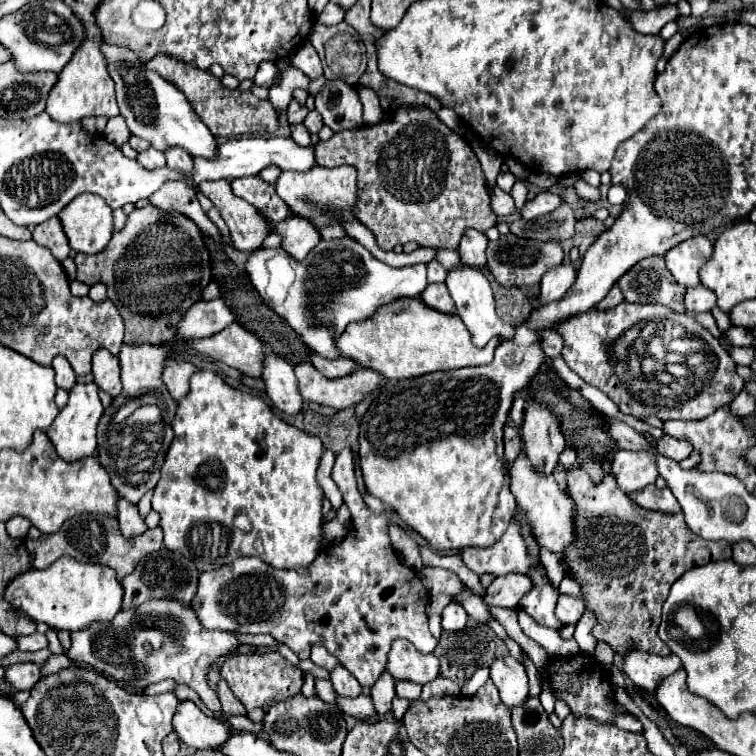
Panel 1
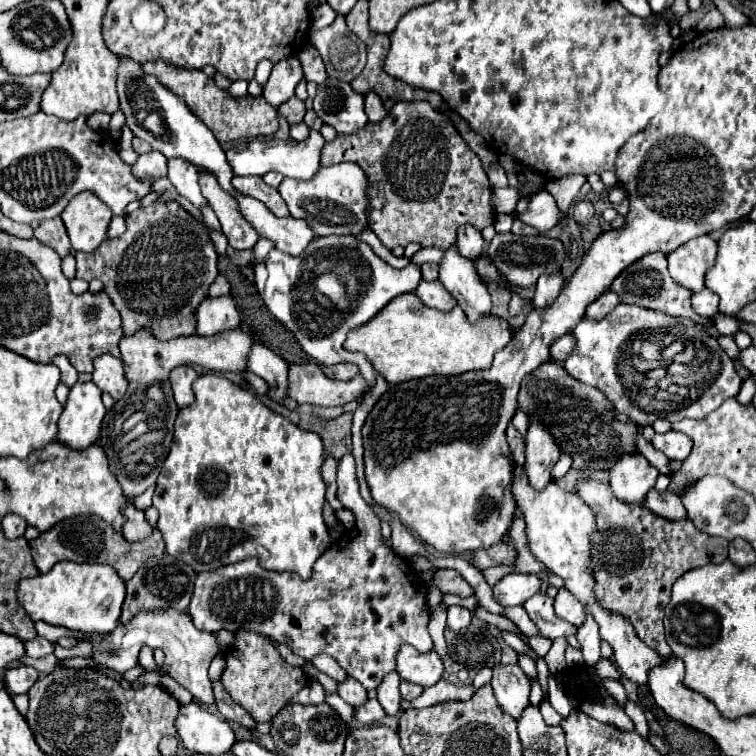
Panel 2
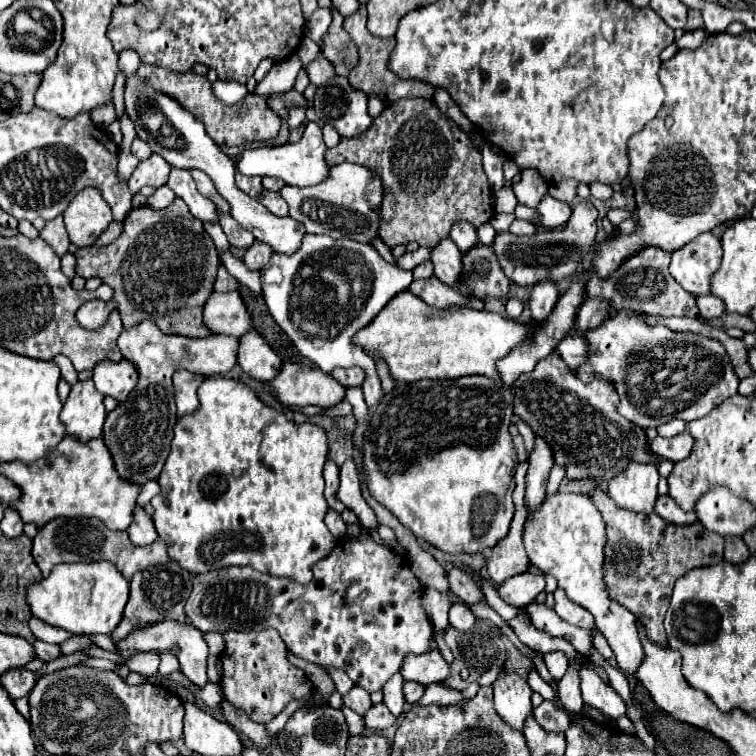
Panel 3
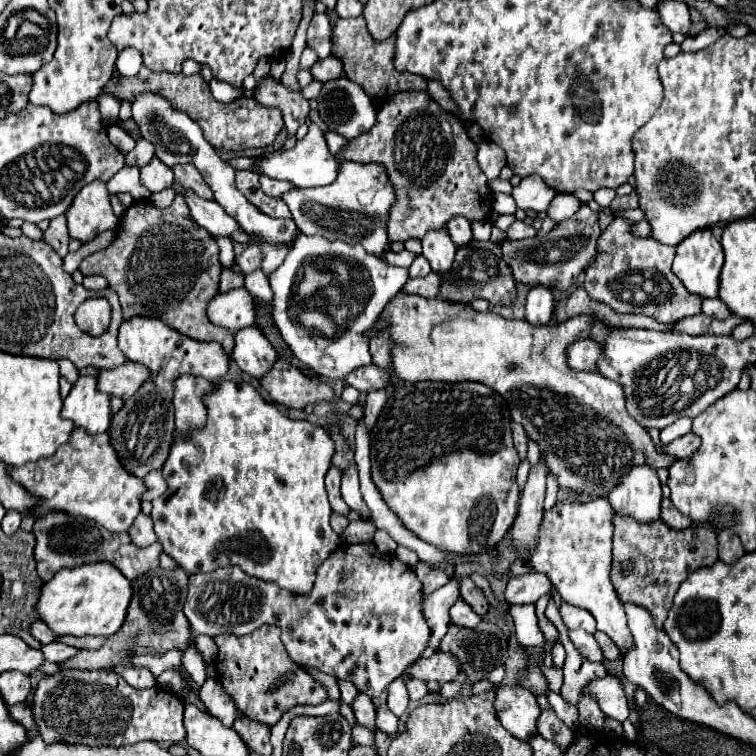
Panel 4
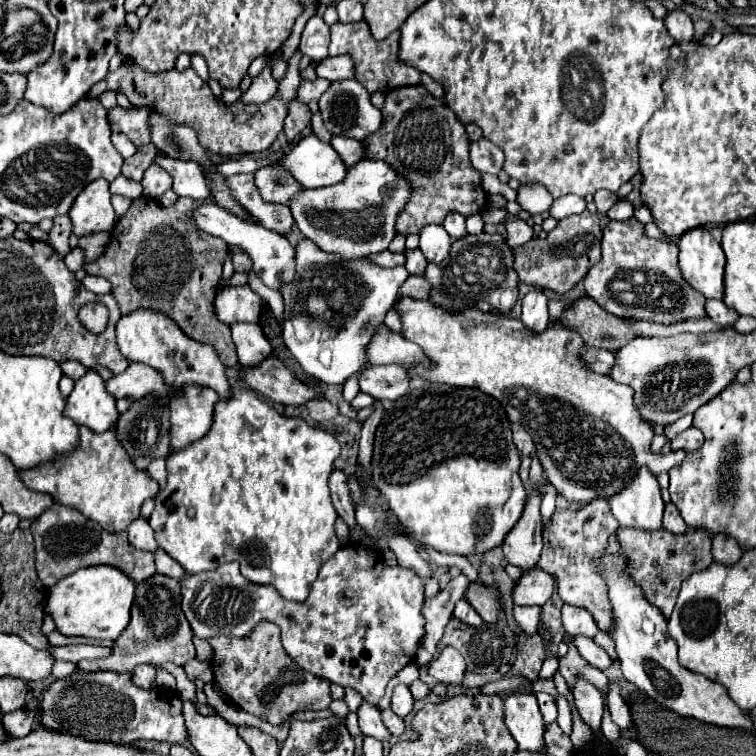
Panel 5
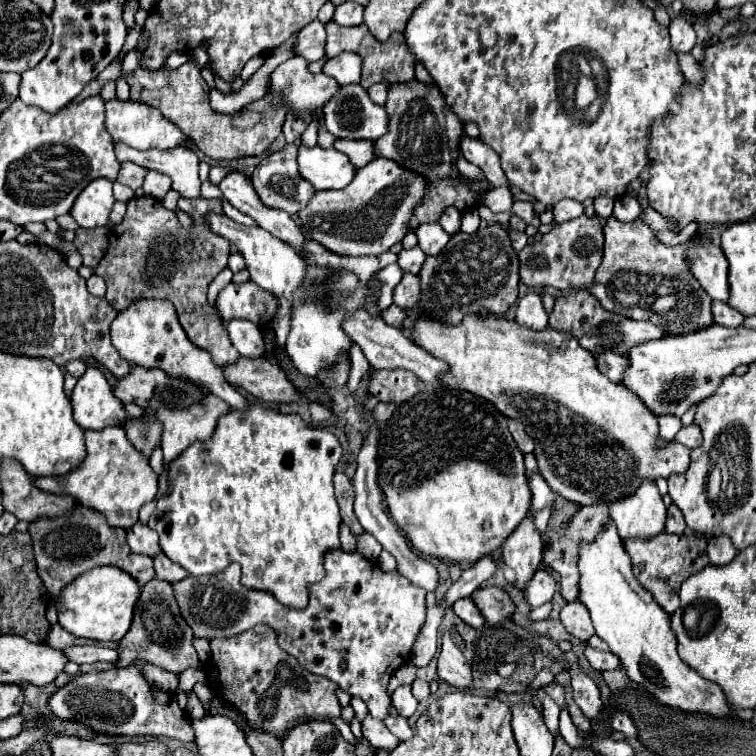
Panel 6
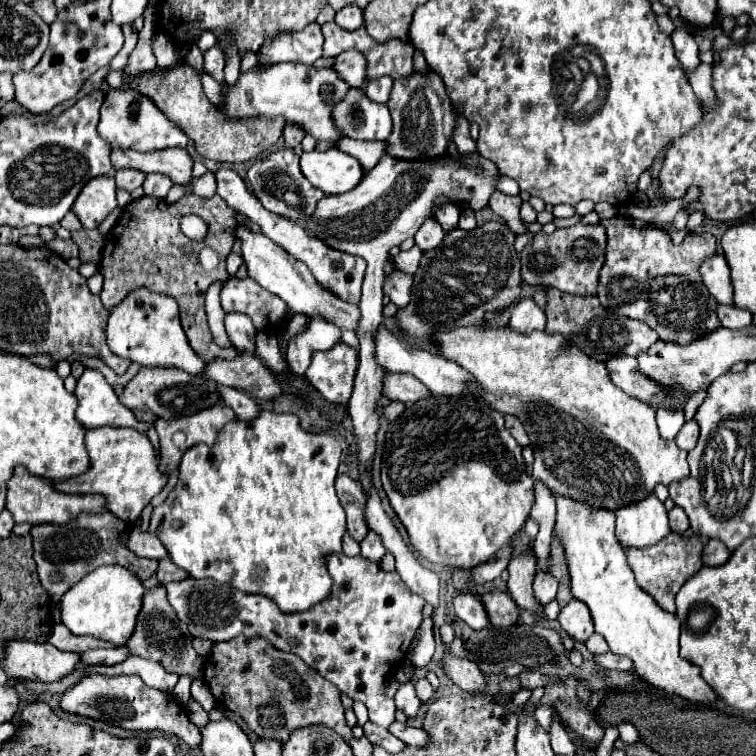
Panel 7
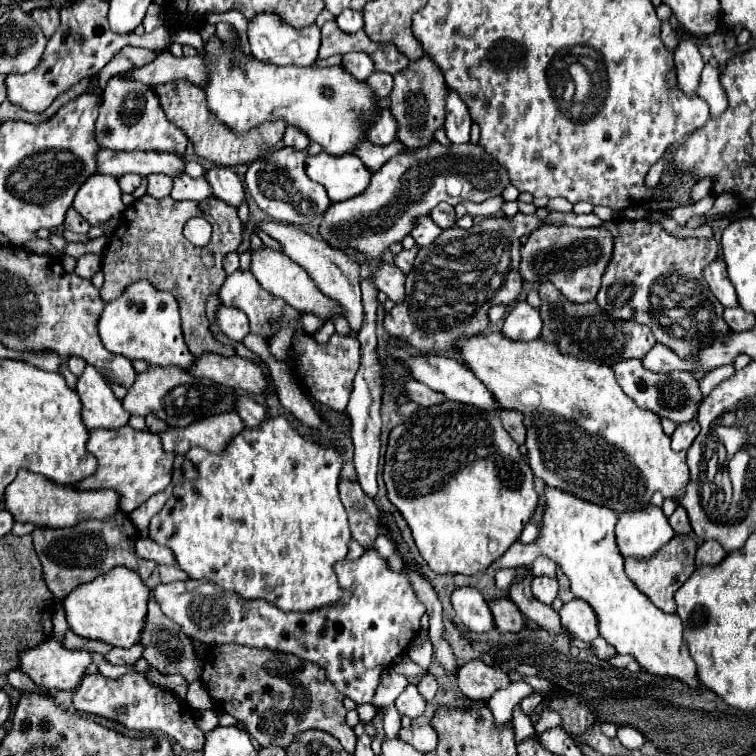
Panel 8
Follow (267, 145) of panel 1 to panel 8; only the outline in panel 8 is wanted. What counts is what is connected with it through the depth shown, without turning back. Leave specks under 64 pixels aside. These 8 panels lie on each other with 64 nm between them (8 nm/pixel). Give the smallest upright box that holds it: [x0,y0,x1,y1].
[306,152,372,202]

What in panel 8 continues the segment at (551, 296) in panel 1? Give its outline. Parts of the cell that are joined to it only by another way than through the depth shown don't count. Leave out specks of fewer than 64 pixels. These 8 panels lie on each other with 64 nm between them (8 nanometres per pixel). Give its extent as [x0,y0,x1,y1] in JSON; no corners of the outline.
[502,302,542,340]

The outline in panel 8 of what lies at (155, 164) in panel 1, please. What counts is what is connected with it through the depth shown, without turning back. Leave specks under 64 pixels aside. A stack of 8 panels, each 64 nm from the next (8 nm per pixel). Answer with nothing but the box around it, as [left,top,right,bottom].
[146,174,172,198]

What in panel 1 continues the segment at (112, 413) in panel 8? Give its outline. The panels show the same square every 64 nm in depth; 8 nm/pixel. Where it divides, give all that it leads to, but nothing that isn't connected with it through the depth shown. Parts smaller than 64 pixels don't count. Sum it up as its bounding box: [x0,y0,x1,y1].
[46,382,104,462]

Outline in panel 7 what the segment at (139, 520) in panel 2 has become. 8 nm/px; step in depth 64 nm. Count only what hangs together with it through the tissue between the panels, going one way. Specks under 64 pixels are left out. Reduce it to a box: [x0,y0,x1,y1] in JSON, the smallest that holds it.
[128,528,168,558]

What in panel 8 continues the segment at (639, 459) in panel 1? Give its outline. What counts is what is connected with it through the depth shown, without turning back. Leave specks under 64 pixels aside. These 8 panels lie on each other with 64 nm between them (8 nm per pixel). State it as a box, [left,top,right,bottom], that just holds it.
[616,504,674,558]

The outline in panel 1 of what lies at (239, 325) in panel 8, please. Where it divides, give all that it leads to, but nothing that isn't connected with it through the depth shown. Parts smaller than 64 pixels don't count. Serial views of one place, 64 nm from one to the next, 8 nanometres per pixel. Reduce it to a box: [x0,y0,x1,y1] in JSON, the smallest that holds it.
[262,354,304,414]

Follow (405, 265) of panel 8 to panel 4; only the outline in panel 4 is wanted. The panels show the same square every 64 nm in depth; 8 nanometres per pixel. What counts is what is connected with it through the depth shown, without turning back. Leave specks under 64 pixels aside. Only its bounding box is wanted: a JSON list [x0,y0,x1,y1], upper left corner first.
[410,256,432,278]

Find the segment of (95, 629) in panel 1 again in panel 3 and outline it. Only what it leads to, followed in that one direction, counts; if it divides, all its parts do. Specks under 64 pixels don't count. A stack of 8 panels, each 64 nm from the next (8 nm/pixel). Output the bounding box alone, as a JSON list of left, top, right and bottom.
[116,620,208,688]

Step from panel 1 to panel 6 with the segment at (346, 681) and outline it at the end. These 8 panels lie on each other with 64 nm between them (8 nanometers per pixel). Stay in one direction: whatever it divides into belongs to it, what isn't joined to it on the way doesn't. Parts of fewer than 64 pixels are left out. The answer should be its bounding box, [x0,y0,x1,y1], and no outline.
[362,716,398,748]

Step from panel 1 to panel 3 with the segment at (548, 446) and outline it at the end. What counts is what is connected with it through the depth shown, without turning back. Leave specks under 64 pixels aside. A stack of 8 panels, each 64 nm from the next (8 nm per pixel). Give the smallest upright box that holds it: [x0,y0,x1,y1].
[526,436,554,510]

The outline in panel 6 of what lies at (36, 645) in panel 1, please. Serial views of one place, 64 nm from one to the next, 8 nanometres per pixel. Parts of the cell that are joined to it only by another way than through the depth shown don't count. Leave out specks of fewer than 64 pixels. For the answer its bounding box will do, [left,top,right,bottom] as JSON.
[64,646,118,664]

